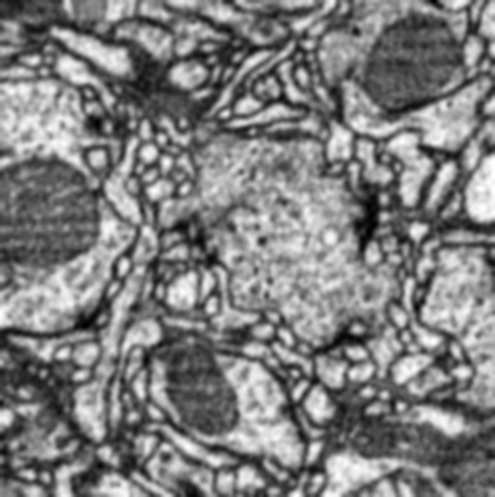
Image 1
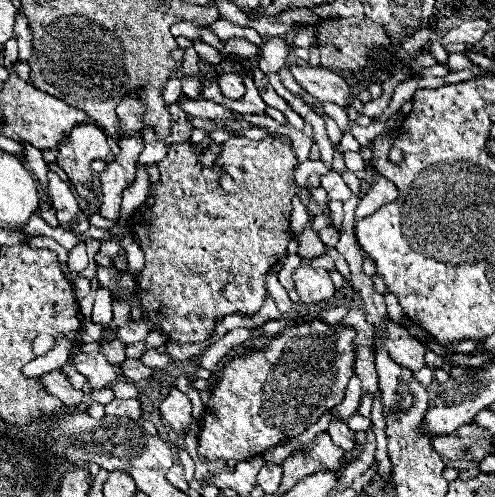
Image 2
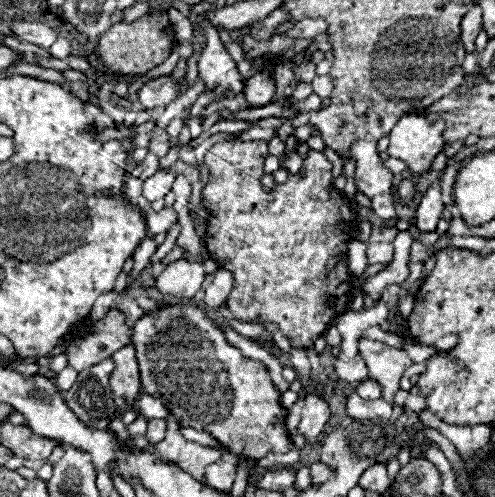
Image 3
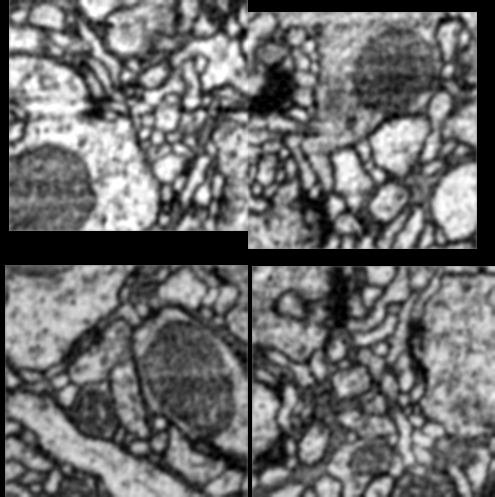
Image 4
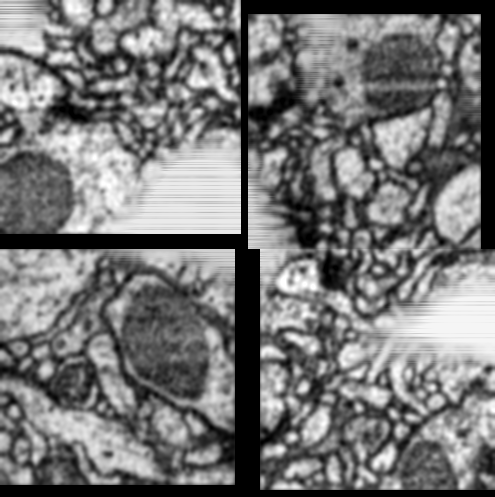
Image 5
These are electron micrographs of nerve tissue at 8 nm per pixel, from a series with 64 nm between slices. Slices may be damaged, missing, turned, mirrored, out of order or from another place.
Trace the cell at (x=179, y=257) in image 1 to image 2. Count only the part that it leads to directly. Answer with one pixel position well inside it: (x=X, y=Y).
(x=308, y=247)

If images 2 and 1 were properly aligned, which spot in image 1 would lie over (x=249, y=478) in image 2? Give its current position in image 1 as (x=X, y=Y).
(x=245, y=478)

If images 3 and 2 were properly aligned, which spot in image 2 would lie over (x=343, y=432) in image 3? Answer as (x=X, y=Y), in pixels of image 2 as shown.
(x=151, y=432)

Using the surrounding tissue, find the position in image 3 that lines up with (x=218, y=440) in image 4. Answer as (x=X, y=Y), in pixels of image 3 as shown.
(x=214, y=424)

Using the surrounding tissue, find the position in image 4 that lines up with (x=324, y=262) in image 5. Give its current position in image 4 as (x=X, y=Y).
(x=316, y=286)

